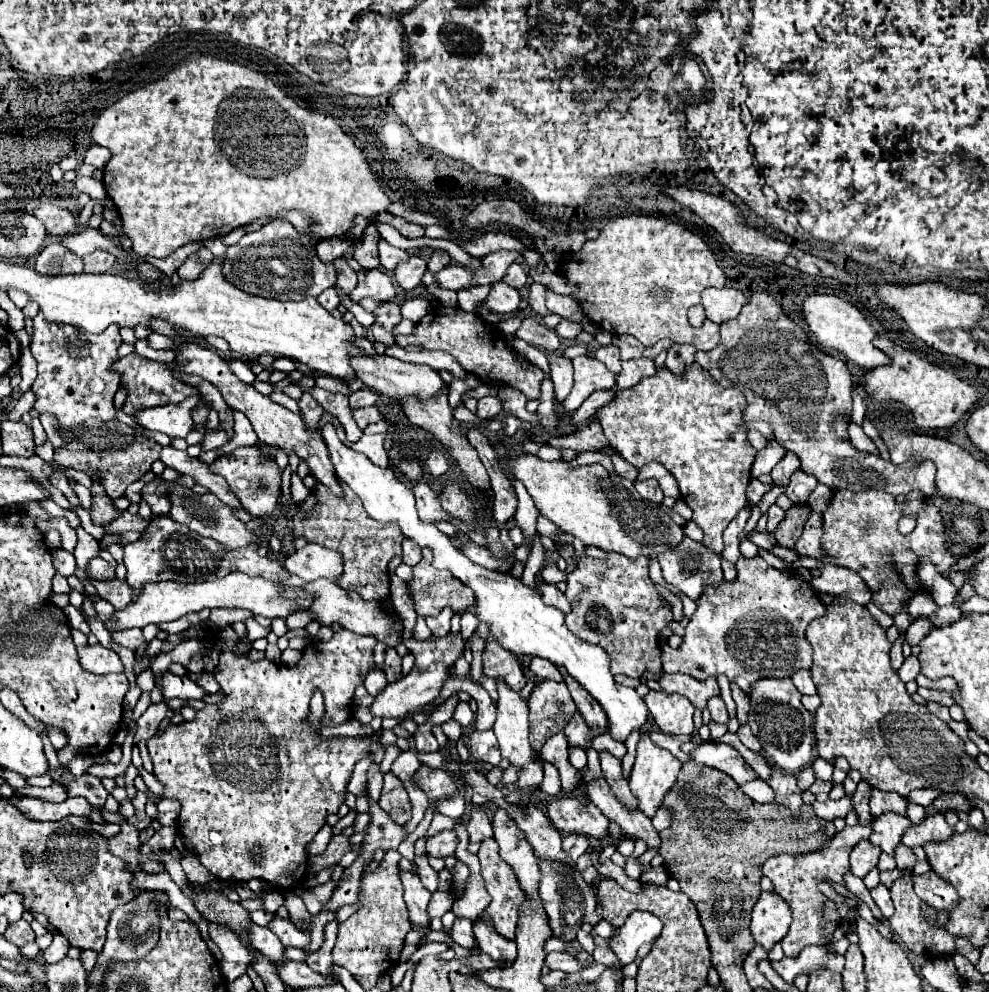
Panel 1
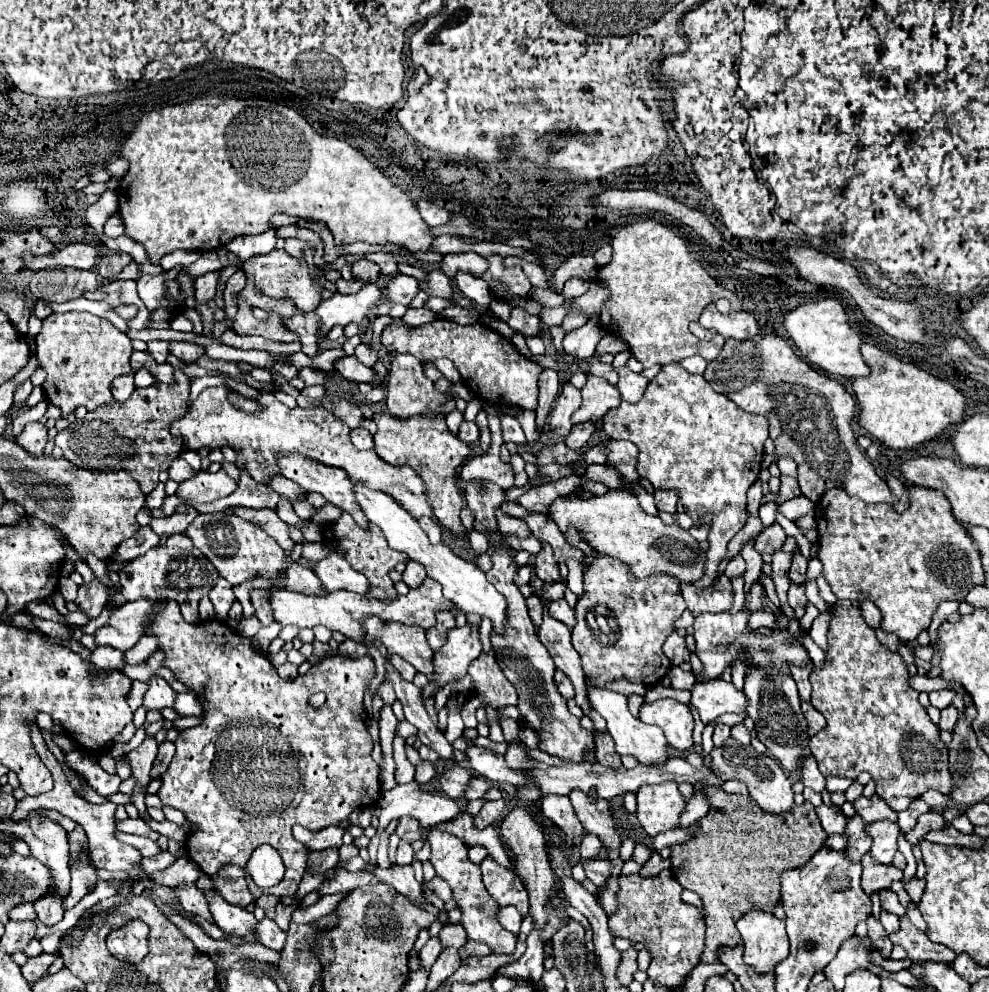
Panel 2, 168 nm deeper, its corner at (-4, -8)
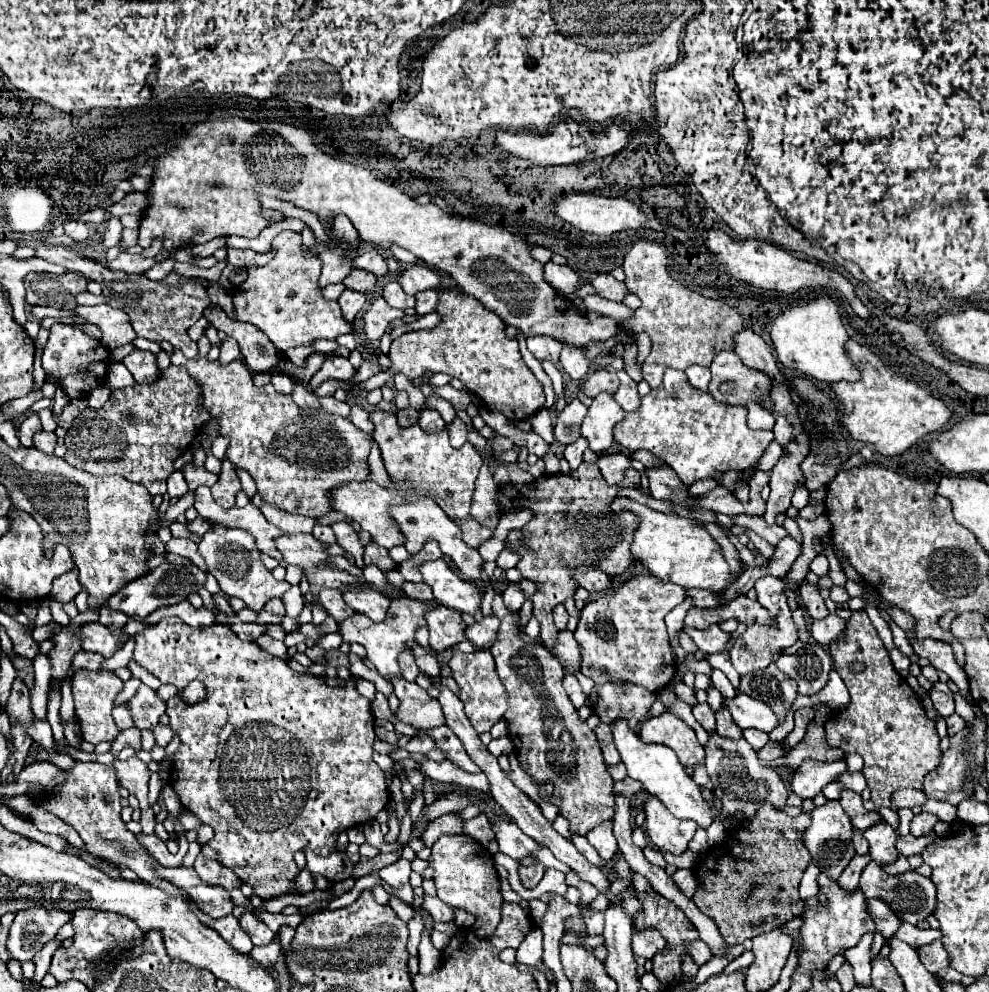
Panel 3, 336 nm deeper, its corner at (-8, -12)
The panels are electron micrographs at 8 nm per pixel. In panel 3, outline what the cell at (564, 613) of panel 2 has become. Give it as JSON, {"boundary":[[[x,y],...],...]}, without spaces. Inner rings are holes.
{"boundary":[[[559,604],[559,606],[553,608],[553,618],[555,618],[555,626],[557,626],[559,630],[565,630],[565,628],[567,628],[569,614],[567,614],[567,610],[565,610],[563,604]]]}

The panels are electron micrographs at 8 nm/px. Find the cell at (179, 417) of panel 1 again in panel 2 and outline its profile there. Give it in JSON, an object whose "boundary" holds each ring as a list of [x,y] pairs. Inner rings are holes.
{"boundary":[[[227,386],[207,388],[189,406],[187,414],[169,426],[169,430],[173,436],[181,436],[183,444],[189,450],[221,448],[221,446],[231,446],[231,448],[245,446],[245,450],[261,450],[261,466],[249,466],[249,472],[257,482],[267,482],[273,472],[279,472],[279,468],[275,466],[277,454],[299,452],[299,454],[305,454],[307,458],[315,458],[321,464],[343,468],[349,474],[349,478],[363,480],[369,488],[389,492],[417,520],[421,516],[433,518],[433,510],[425,500],[425,486],[423,486],[421,478],[415,474],[415,470],[411,470],[407,466],[395,468],[395,466],[383,462],[373,450],[357,450],[349,438],[351,428],[343,420],[335,418],[329,410],[325,410],[325,408],[299,408],[299,406],[289,410],[285,404],[281,404],[275,396],[271,396],[265,390],[263,390],[259,402],[263,404],[261,412],[245,414],[241,410],[235,410],[235,406],[227,400]]]}

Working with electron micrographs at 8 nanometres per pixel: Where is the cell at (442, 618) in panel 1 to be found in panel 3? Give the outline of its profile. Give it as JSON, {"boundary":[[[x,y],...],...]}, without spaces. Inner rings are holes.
{"boundary":[[[437,606],[425,614],[425,620],[427,620],[429,632],[431,632],[429,646],[435,652],[447,650],[465,640],[467,624],[463,622],[459,612],[451,610],[447,606]]]}

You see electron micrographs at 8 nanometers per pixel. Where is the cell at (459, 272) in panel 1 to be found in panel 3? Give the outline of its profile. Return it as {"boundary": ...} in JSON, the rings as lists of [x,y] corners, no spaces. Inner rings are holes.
{"boundary":[[[411,264],[411,266],[403,266],[399,276],[397,276],[399,284],[403,286],[403,290],[407,294],[417,294],[421,290],[429,290],[429,288],[439,288],[439,274],[431,268],[427,268],[425,264]]]}

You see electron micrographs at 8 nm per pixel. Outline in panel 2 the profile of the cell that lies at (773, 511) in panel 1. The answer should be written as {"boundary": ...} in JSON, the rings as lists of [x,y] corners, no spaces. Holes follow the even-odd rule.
{"boundary":[[[773,522],[771,526],[763,528],[763,532],[755,538],[755,548],[757,548],[757,552],[769,552],[769,554],[773,554],[775,550],[781,548],[781,544],[785,542],[785,538],[787,538],[785,530],[777,522]]]}

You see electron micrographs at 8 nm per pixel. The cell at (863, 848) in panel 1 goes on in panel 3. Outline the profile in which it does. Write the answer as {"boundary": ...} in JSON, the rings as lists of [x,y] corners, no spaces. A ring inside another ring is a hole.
{"boundary":[[[869,862],[867,868],[861,874],[861,882],[859,882],[859,890],[863,892],[865,898],[877,898],[889,904],[889,908],[895,912],[895,916],[901,922],[909,922],[913,926],[917,926],[919,922],[923,922],[927,916],[931,916],[935,912],[935,904],[937,904],[937,896],[935,896],[935,884],[931,882],[931,878],[925,878],[921,874],[917,874],[915,870],[909,870],[905,874],[899,876],[889,876],[887,872],[883,872],[883,868],[875,862]]]}

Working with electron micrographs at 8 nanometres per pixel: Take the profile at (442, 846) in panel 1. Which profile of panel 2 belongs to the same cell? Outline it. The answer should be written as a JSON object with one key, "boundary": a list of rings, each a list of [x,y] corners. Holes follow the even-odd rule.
{"boundary":[[[433,830],[427,840],[431,844],[429,862],[433,864],[437,876],[443,878],[451,886],[453,896],[457,900],[457,906],[463,912],[461,924],[467,930],[469,940],[485,942],[491,948],[491,952],[495,952],[495,954],[513,954],[515,944],[517,944],[517,934],[509,932],[507,928],[503,928],[497,922],[497,908],[499,906],[491,900],[491,896],[487,896],[487,890],[483,888],[483,882],[481,882],[481,868],[477,864],[473,864],[467,856],[469,848],[457,836],[445,834],[445,832],[439,832],[439,830]]]}

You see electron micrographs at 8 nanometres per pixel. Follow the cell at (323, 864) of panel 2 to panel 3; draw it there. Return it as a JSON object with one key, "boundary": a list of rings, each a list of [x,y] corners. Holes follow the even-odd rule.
{"boundary":[[[303,868],[297,876],[295,876],[295,886],[293,886],[293,892],[291,894],[307,894],[313,890],[313,878],[309,874],[307,868]]]}

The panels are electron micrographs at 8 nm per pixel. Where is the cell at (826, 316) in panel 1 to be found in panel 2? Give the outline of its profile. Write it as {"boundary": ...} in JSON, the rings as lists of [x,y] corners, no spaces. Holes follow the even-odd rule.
{"boundary":[[[825,298],[819,302],[811,302],[811,304],[803,304],[799,308],[793,310],[785,316],[785,330],[791,336],[791,340],[795,342],[795,346],[803,352],[803,356],[807,358],[809,364],[829,372],[829,374],[839,374],[845,378],[857,378],[857,376],[867,376],[871,372],[871,368],[867,366],[867,362],[861,356],[861,344],[863,338],[849,326],[849,322],[845,320],[845,310],[839,304],[837,298]]]}

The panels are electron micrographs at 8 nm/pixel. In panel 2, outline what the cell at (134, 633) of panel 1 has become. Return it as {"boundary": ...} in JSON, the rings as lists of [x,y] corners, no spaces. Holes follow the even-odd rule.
{"boundary":[[[97,646],[93,650],[93,662],[97,668],[111,668],[111,670],[123,670],[125,666],[125,652],[109,646]]]}

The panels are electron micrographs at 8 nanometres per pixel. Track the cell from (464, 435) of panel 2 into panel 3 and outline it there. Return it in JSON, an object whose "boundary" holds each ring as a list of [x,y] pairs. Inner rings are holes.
{"boundary":[[[457,416],[449,426],[445,426],[447,428],[447,432],[449,432],[449,442],[451,442],[451,446],[453,448],[461,448],[463,444],[465,444],[465,440],[467,440],[467,426],[465,426],[465,422]]]}

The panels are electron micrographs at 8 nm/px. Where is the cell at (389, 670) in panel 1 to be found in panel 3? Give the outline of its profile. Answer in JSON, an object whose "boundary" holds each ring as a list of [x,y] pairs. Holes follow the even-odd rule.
{"boundary":[[[401,652],[399,658],[397,658],[397,662],[399,662],[399,668],[401,668],[403,678],[409,680],[409,682],[415,682],[415,678],[417,678],[417,674],[419,674],[419,668],[417,668],[417,664],[415,664],[413,654],[411,654],[411,652]]]}

